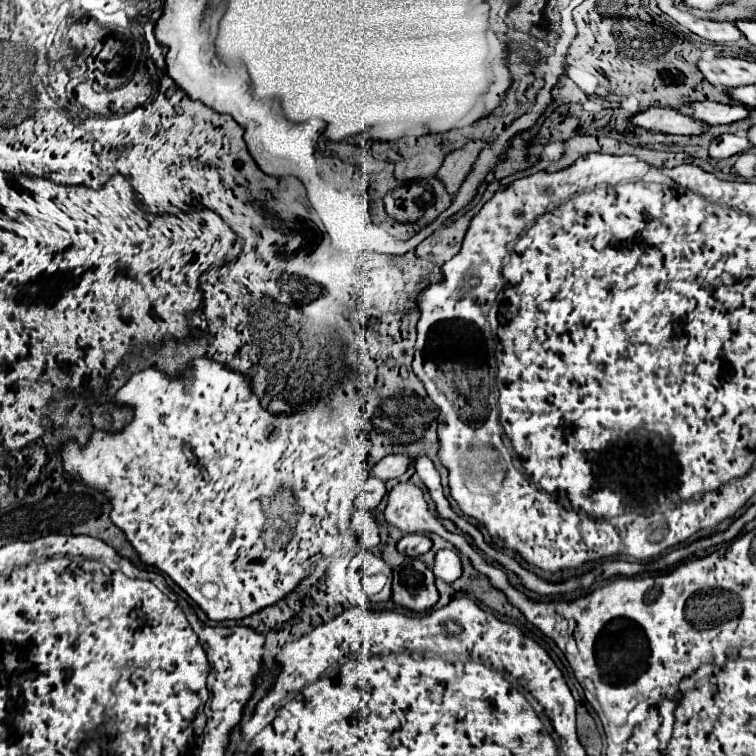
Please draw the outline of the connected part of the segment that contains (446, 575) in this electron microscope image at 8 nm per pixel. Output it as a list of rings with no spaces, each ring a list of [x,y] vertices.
[[[440,549],[434,557],[434,565],[432,565],[432,573],[434,577],[440,577],[444,579],[446,583],[452,583],[460,577],[462,573],[462,565],[460,565],[460,559],[454,551],[450,549]]]

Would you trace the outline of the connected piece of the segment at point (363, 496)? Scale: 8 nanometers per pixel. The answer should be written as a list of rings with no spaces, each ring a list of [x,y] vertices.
[[[368,477],[362,491],[356,495],[354,499],[354,511],[358,509],[368,509],[372,511],[384,497],[386,493],[386,487],[384,487],[384,481],[376,479],[376,477]]]

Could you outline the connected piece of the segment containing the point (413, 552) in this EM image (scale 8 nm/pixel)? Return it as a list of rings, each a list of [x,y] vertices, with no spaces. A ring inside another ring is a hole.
[[[418,533],[404,535],[404,537],[398,541],[398,545],[396,545],[398,553],[402,553],[402,555],[406,555],[406,557],[418,557],[418,555],[426,553],[430,547],[432,547],[430,539],[428,539],[426,535],[418,535]]]

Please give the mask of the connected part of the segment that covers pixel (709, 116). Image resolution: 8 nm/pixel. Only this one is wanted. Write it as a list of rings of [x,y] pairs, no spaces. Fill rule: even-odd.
[[[700,101],[700,103],[686,103],[690,109],[690,117],[696,117],[696,121],[704,121],[708,125],[718,123],[734,123],[744,117],[748,117],[748,109],[744,105],[722,105],[712,101]]]

